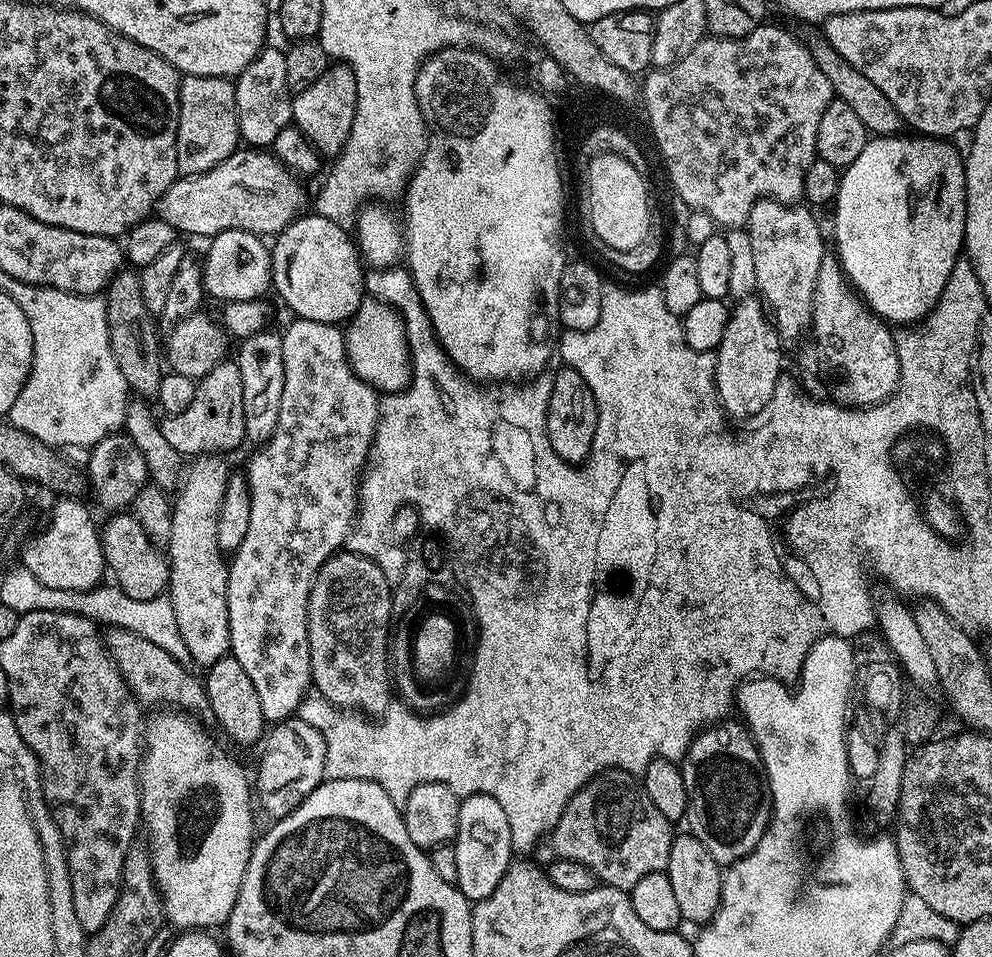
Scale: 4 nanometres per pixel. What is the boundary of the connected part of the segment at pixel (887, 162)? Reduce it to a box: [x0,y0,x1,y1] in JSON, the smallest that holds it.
[832,136,968,326]

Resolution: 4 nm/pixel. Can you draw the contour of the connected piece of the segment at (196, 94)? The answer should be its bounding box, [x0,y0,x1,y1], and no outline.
[176,76,241,176]

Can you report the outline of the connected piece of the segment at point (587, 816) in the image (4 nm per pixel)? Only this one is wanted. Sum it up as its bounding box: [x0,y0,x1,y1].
[550,768,674,890]

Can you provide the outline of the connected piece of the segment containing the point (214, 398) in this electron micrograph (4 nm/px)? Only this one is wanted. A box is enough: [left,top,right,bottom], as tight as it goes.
[162,358,245,458]

